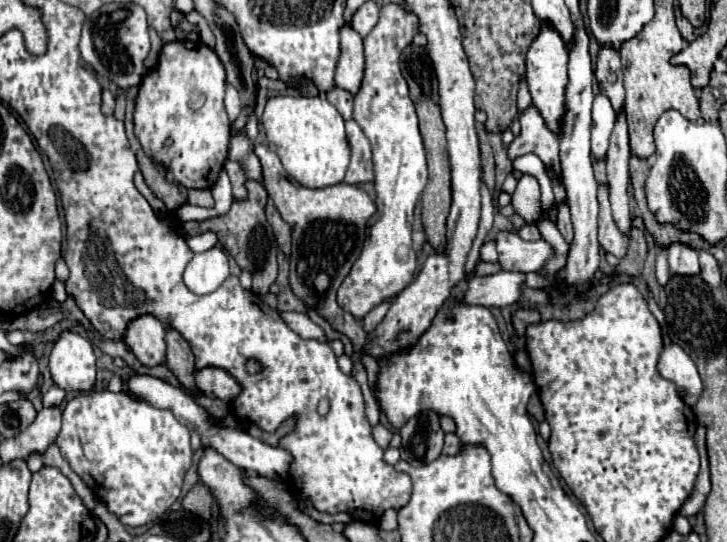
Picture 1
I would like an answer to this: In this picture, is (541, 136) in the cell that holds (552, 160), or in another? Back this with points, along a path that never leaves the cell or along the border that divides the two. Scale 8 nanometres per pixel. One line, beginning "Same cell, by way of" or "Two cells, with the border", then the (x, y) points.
Same cell, by way of (553, 146)

